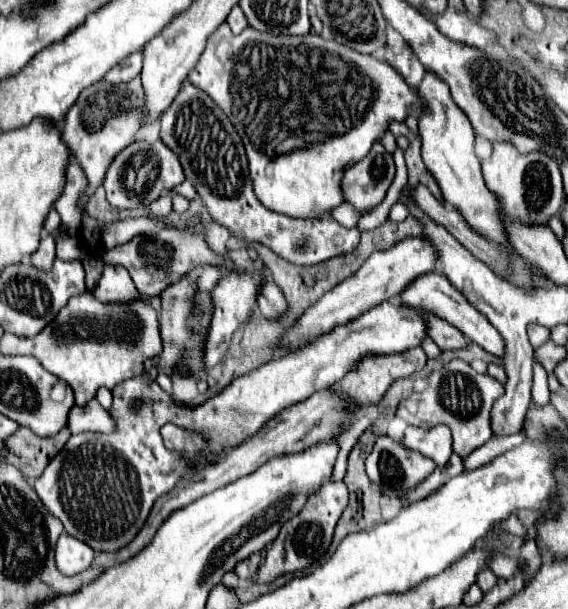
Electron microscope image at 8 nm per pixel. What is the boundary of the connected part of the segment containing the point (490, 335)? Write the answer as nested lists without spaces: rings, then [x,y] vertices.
[[[429,272],[429,274],[423,274],[419,278],[415,278],[409,286],[405,286],[405,290],[399,294],[401,302],[403,304],[409,304],[409,306],[417,306],[417,308],[423,308],[447,322],[451,322],[453,326],[457,326],[463,334],[467,334],[467,338],[479,346],[483,346],[487,352],[491,352],[493,356],[497,358],[503,358],[505,356],[505,338],[495,330],[495,326],[477,310],[473,308],[467,298],[455,288],[451,286],[451,282],[439,274],[439,272]]]

